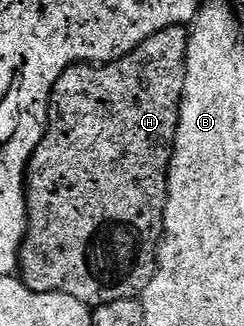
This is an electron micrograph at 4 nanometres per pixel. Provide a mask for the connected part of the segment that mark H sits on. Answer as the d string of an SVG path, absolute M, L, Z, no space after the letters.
M172 26L156 32L120 61L109 61L106 65L91 63L71 65L58 79L56 88L52 91L54 116L51 118L48 134L36 148L26 174L28 232L24 235L24 245L20 249L18 273L24 284L34 291L74 295L79 301L85 301L89 307L95 307L114 303L118 299L127 297L139 298L144 288L150 283L150 279L154 279L156 262L160 256L160 243L164 239L164 208L168 202L168 167L172 164L172 151L180 123L190 37L191 34L187 28Z

